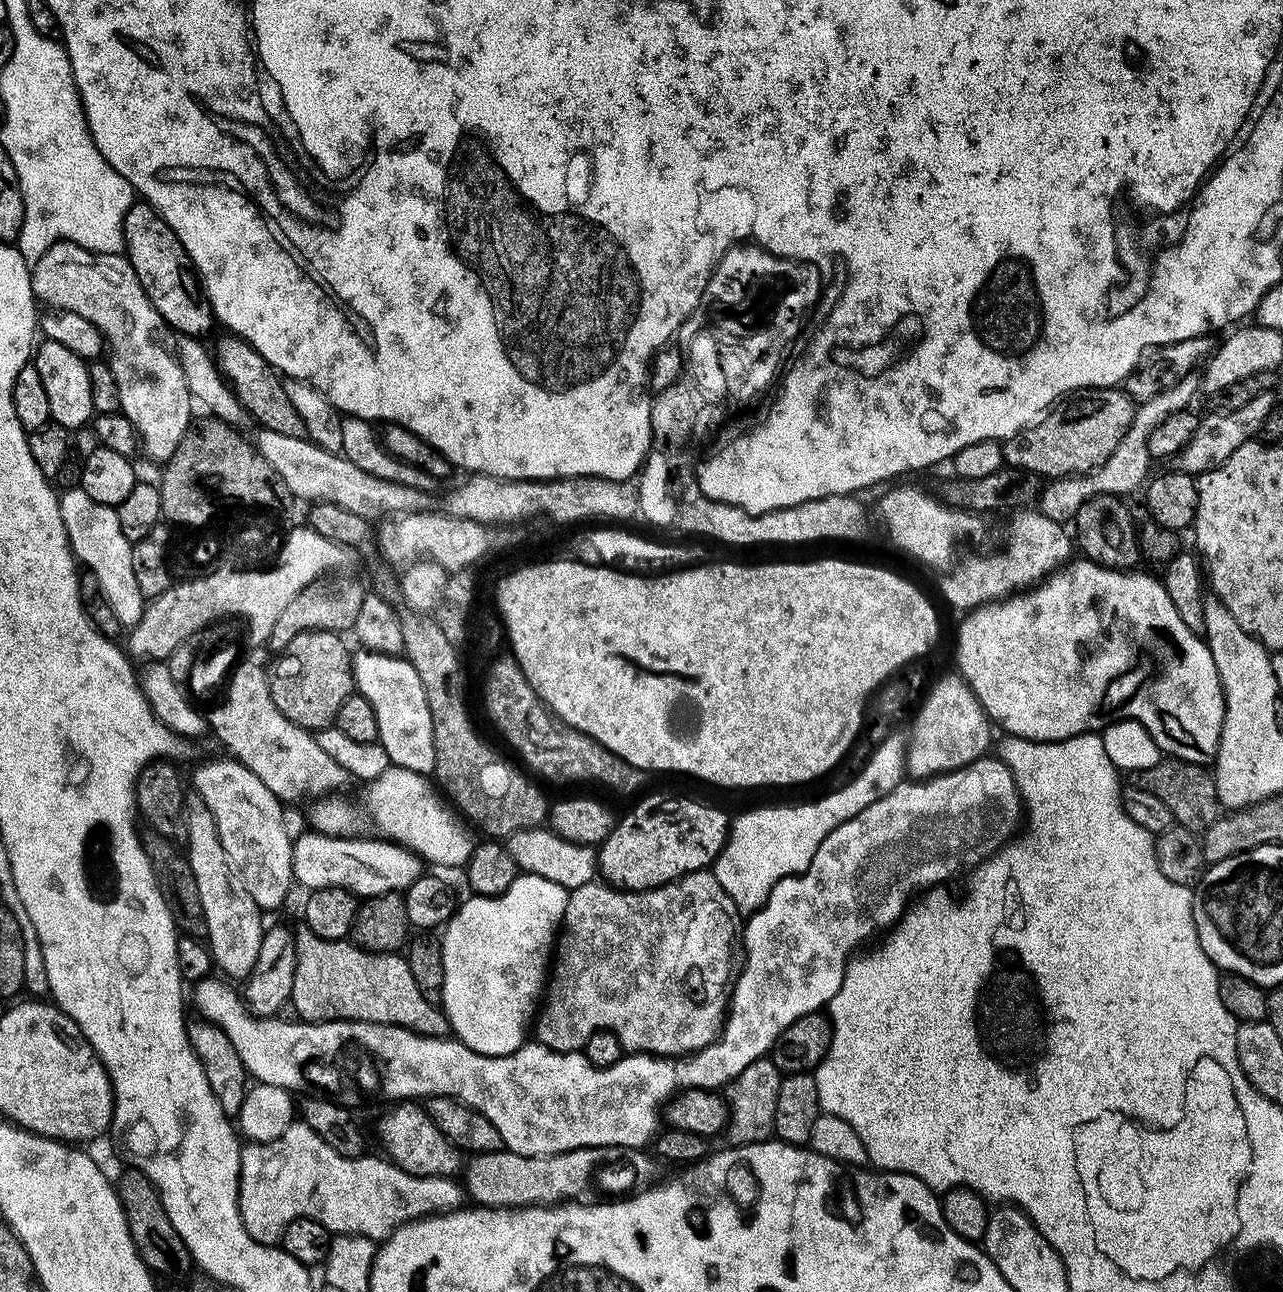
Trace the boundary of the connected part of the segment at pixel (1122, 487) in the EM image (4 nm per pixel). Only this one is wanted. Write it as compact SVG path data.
M1164 402L1139 405L1136 416L1132 419L1130 430L1126 430L1122 442L1118 442L1118 446L1110 454L1108 461L1093 468L1092 471L1078 476L1053 479L1043 489L1043 495L1038 501L1039 510L1048 518L1068 522L1075 517L1076 511L1080 507L1095 501L1097 499L1095 496L1099 496L1099 498L1108 496L1128 498L1131 492L1138 491L1139 493L1145 487L1150 476L1150 473L1148 474L1150 430L1154 430L1154 426L1158 426L1158 422L1162 422L1162 418L1166 418L1169 411L1169 405L1164 405Z

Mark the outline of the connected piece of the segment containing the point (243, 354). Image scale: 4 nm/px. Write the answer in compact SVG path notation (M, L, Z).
M224 334L224 337L214 347L214 359L220 375L228 381L236 400L245 410L249 417L257 420L257 425L266 430L274 430L274 434L286 434L294 438L305 438L304 423L302 418L290 406L290 398L286 398L284 380L278 375L275 368L271 368L252 349L245 340L239 336Z

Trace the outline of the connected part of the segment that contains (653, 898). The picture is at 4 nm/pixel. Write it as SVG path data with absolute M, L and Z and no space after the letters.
M712 870L691 872L690 874L680 877L678 880L672 880L668 884L663 884L661 888L652 888L649 892L625 892L619 888L613 888L604 882L591 882L586 886L578 886L577 888L571 889L568 894L568 901L566 902L566 910L564 911L564 922L558 933L558 947L554 952L554 963L550 968L550 979L547 981L546 991L542 997L542 1007L539 1009L538 1015L534 1020L534 1032L536 1028L535 1039L555 1052L578 1052L583 1049L584 1043L590 1038L590 1034L594 1034L599 1028L606 1028L620 1039L625 1053L628 1054L647 1054L649 1056L663 1056L665 1058L683 1058L701 1052L706 1045L713 1044L724 1030L724 1021L730 1003L730 985L734 980L734 968L732 972L732 951L734 951L735 948L737 951L738 948L738 920L736 924L736 919L738 919L738 913L734 906L734 902L730 898L730 894L726 894L726 890L722 890L722 886L718 886L718 878L716 877L715 871Z

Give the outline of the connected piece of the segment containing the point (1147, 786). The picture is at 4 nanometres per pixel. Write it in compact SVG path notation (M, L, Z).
M1161 758L1156 765L1141 771L1138 778L1138 787L1154 794L1170 810L1179 827L1200 834L1222 815L1215 775L1205 765L1191 764L1175 758Z

